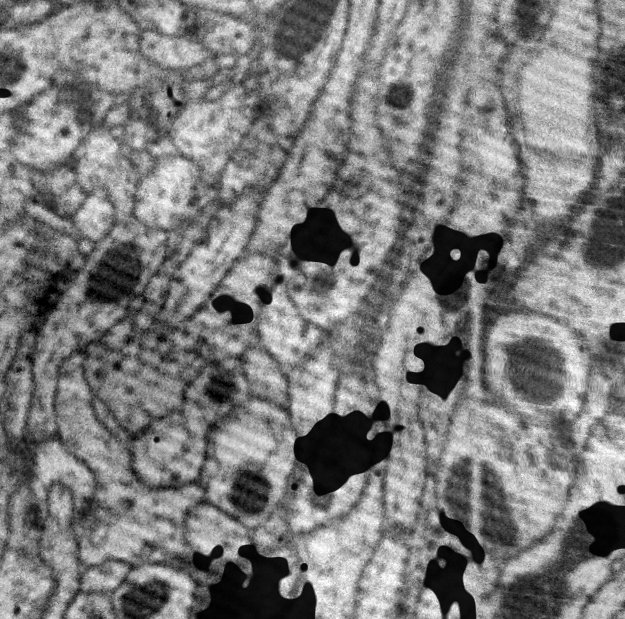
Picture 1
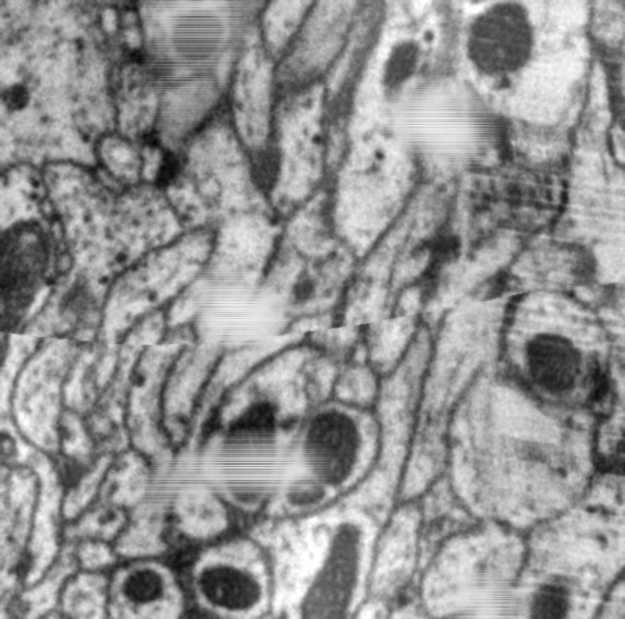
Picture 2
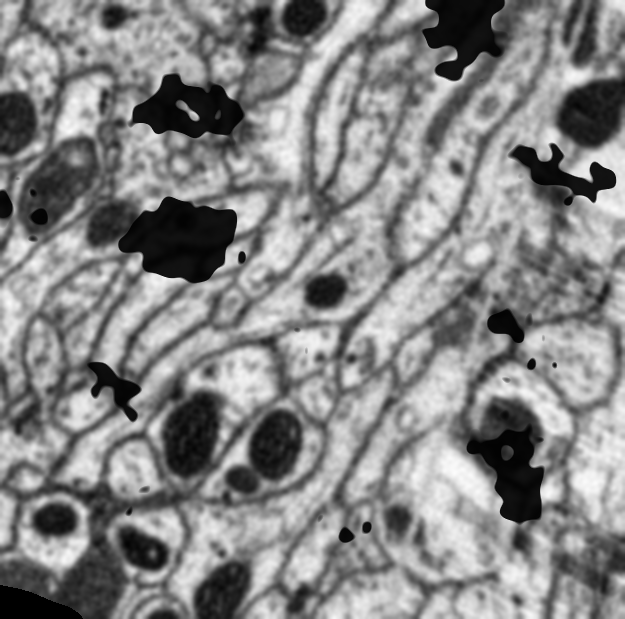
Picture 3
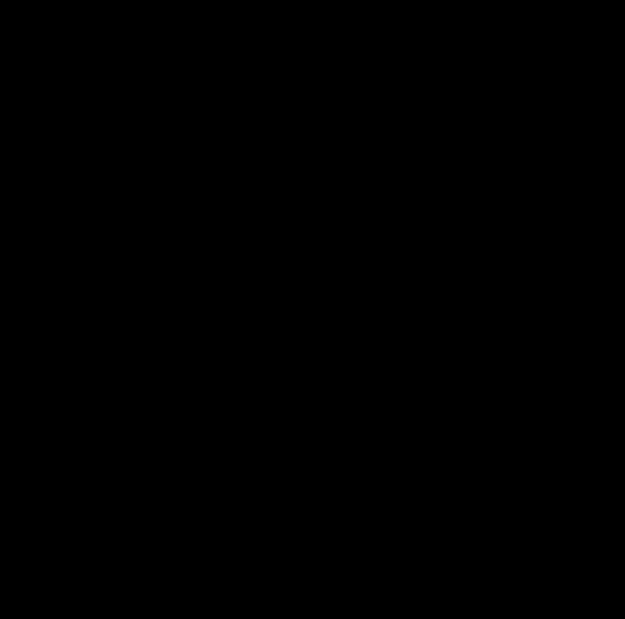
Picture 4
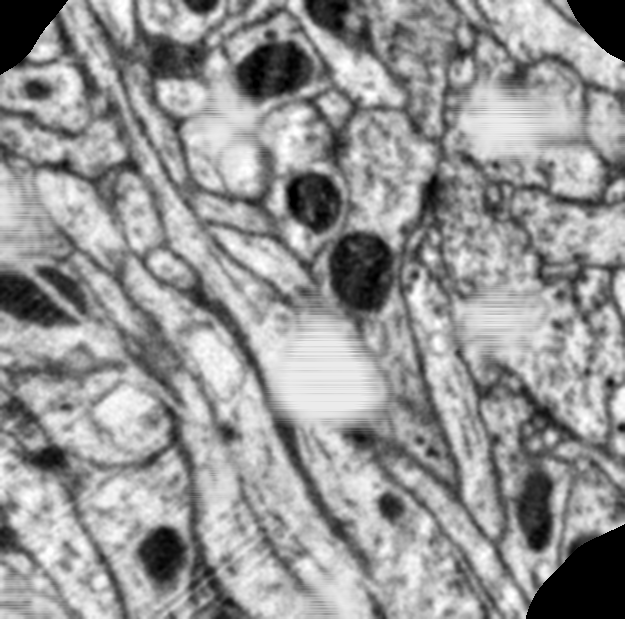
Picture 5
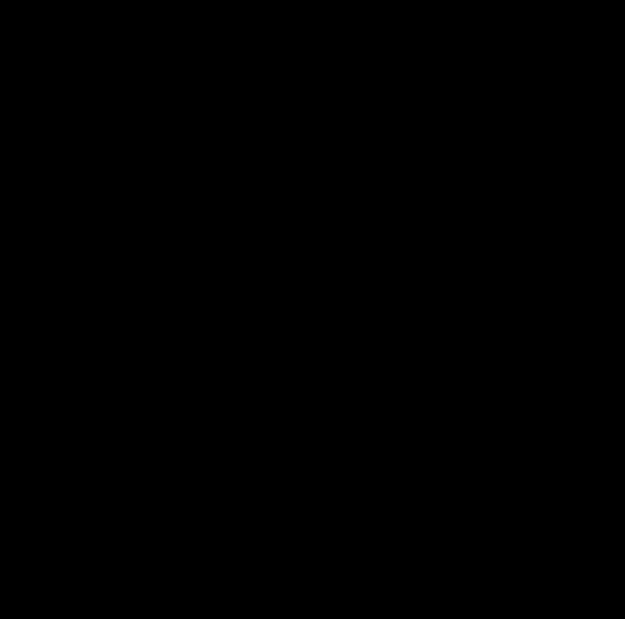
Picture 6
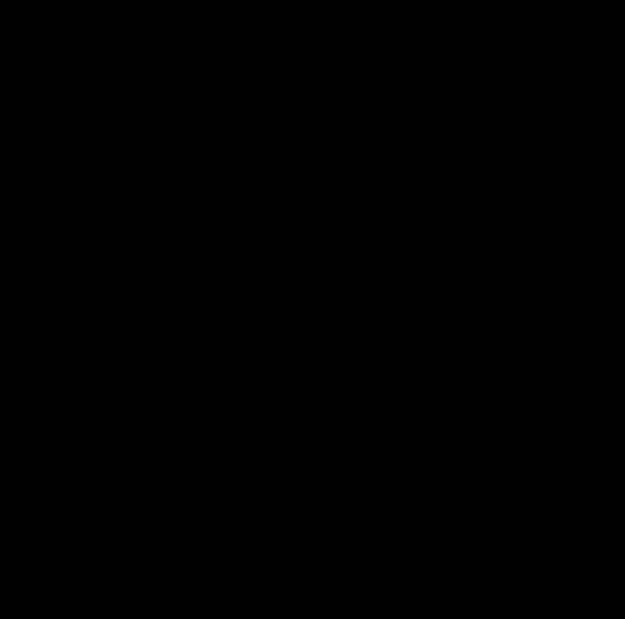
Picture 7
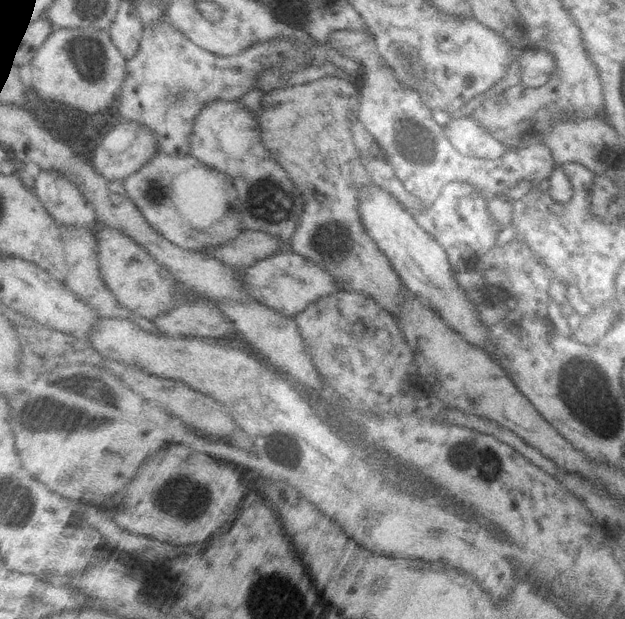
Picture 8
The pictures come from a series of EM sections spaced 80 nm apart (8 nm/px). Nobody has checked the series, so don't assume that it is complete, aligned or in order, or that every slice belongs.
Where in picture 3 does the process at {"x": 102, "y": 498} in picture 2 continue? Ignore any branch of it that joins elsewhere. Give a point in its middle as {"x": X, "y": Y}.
{"x": 76, "y": 412}

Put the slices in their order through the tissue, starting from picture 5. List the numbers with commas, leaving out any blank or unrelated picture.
5, 8, 1, 3, 2

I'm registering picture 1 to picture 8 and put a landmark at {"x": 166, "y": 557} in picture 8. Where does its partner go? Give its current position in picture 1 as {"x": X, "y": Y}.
{"x": 594, "y": 368}

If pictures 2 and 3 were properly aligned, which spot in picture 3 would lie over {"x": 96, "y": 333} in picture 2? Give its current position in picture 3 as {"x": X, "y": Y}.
{"x": 112, "y": 267}

